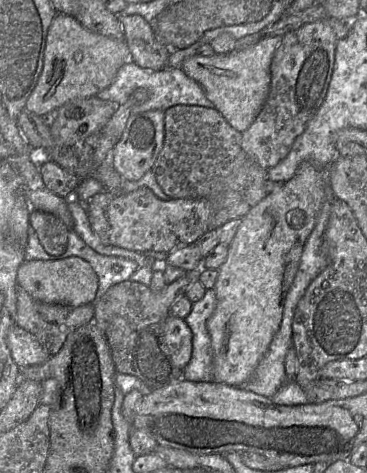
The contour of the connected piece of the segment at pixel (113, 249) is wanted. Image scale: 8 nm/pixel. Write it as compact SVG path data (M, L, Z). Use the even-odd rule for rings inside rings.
M66 198L68 200L68 208L73 218L73 228L83 241L94 249L96 252L103 255L122 255L127 257L136 258L139 264L143 263L142 253L130 251L113 245L103 245L99 237L91 229L88 214L83 202L79 202L72 198Z

